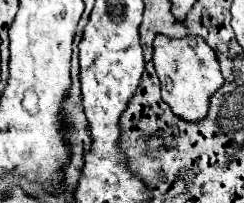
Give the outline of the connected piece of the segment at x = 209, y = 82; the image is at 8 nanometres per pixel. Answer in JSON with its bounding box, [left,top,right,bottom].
[154,34,224,120]

